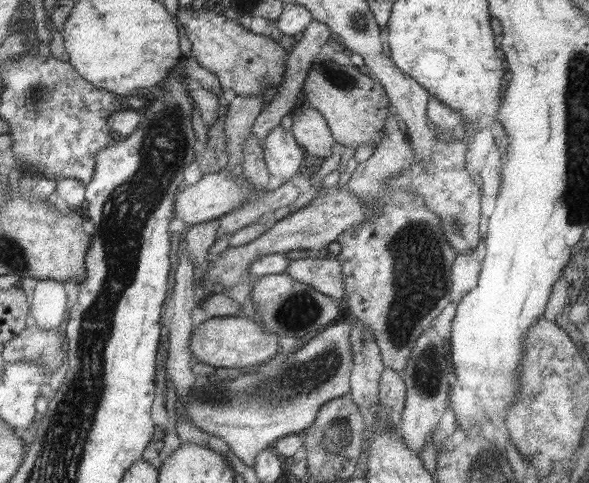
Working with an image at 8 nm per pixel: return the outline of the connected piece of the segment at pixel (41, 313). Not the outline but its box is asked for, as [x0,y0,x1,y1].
[30,280,67,329]

